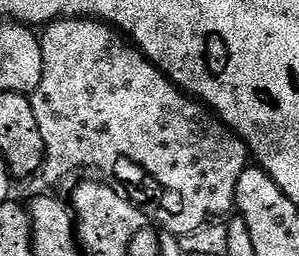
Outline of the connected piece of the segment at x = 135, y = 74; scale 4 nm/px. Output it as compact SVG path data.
M58 18L53 23L44 25L39 39L43 54L43 78L39 78L39 86L31 93L31 99L35 110L35 122L39 126L39 134L43 134L46 154L43 176L46 176L51 183L57 184L60 180L67 179L72 172L79 171L80 168L113 168L120 160L129 160L131 175L139 175L142 168L147 175L153 176L154 182L161 187L161 197L157 200L157 220L162 224L160 227L164 231L171 232L178 238L199 230L214 218L224 217L221 216L224 212L232 213L234 211L235 186L239 186L239 178L243 174L243 170L250 167L251 153L248 146L242 142L241 137L236 136L230 130L228 124L221 123L200 100L182 92L176 84L172 84L165 73L160 72L136 46L130 43L112 24L104 20Z

